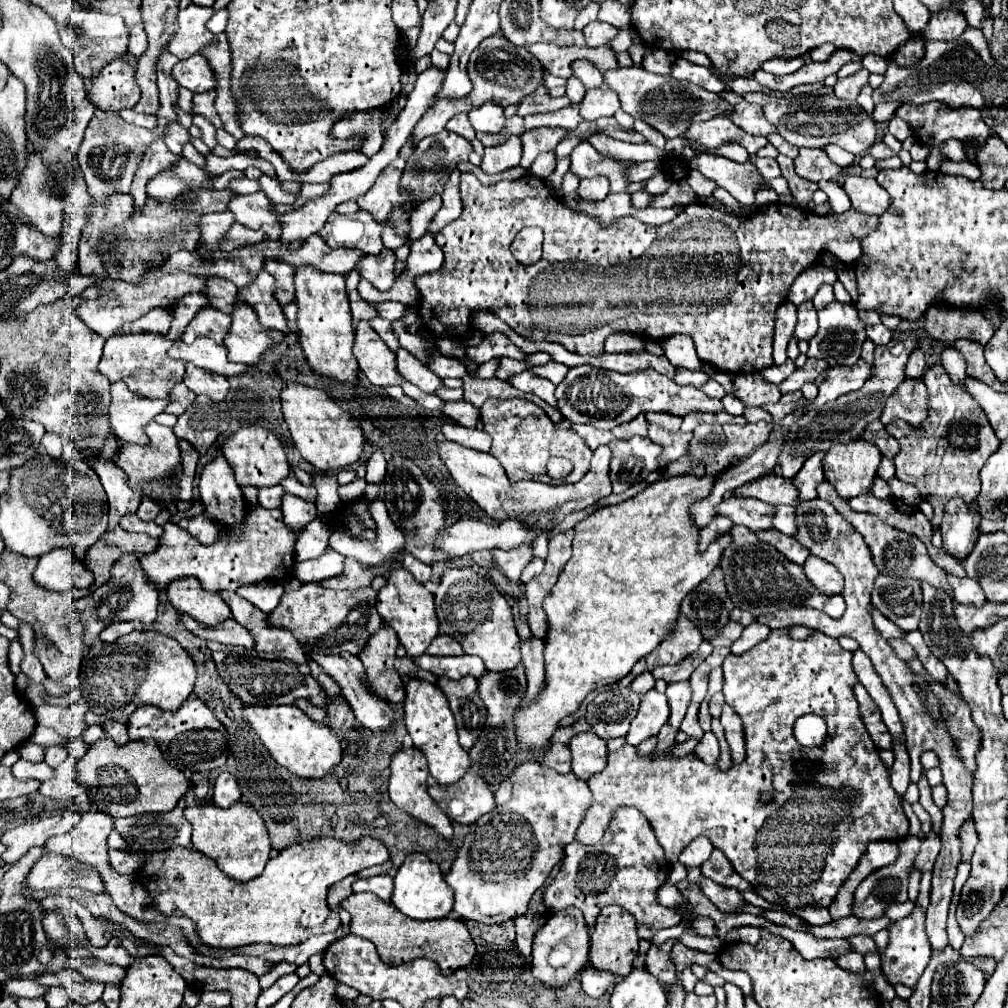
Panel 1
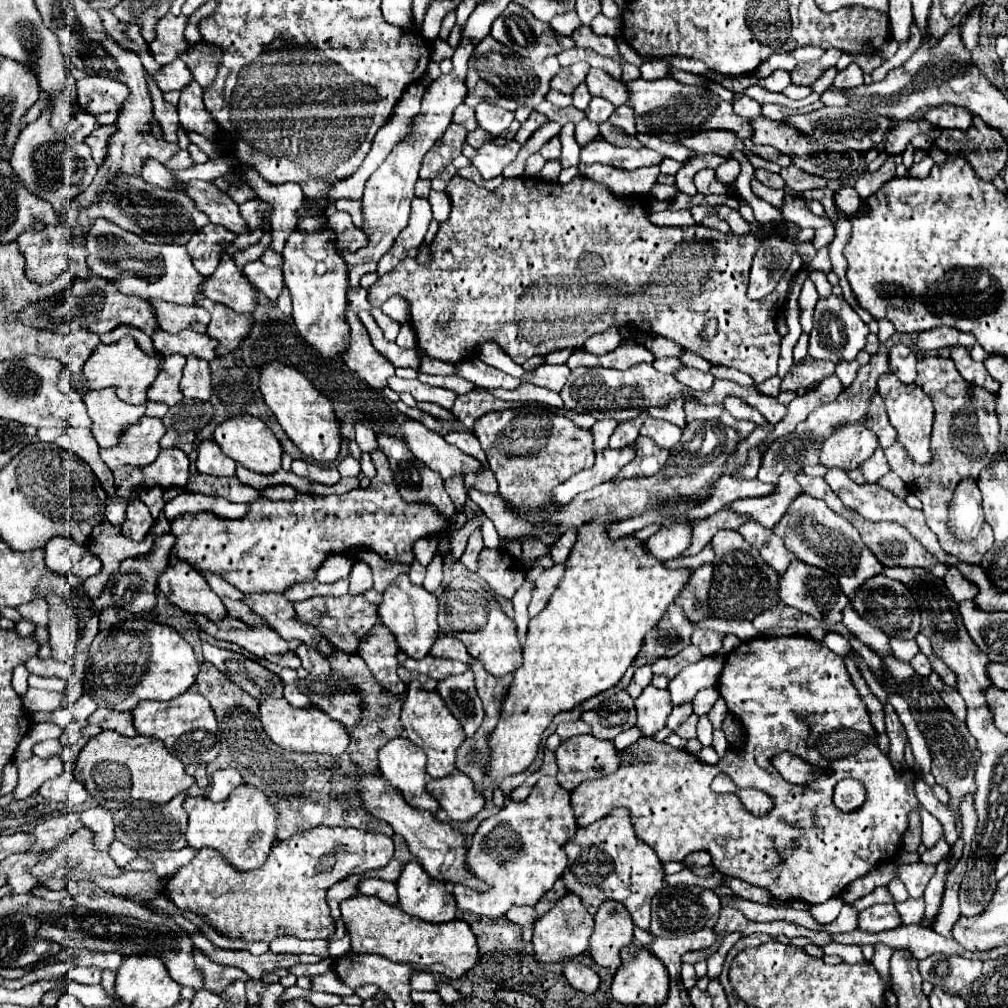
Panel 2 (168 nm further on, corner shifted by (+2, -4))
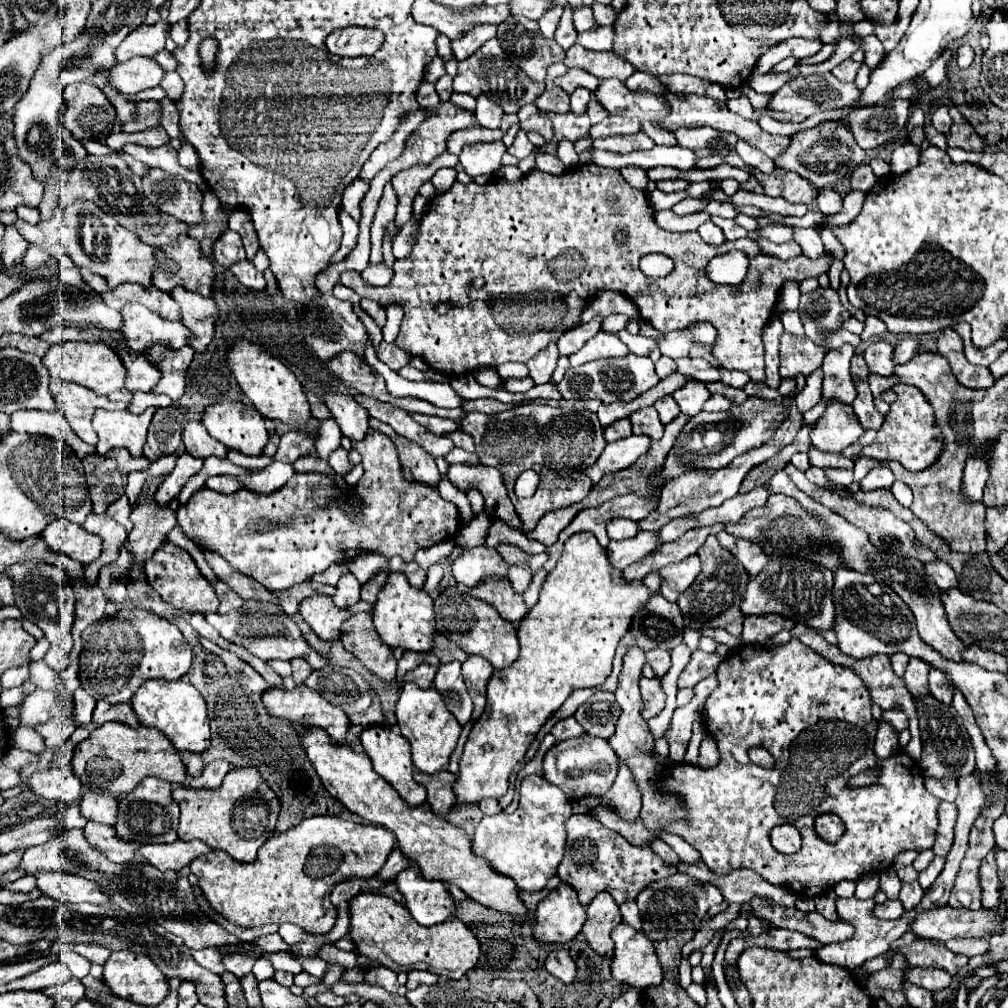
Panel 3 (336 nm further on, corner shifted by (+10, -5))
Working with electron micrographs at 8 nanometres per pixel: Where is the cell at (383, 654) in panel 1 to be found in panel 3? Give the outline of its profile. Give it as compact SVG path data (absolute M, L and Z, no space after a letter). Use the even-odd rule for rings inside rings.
M360 612L350 616L342 624L340 640L348 652L352 652L372 674L382 680L394 680L396 676L396 658L392 648L386 646L378 632L374 632L372 616L368 612Z

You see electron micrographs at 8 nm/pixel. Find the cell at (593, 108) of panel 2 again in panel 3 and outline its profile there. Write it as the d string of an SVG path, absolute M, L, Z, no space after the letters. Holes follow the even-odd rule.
M590 100L588 116L590 116L592 124L598 124L598 122L602 122L608 116L608 112L606 112L606 108L602 108L602 104L598 104L598 100Z

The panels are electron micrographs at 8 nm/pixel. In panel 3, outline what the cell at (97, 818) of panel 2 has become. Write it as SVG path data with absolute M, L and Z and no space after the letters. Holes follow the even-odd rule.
M88 790L80 800L80 808L86 818L114 826L118 814L118 802L120 800L112 792Z

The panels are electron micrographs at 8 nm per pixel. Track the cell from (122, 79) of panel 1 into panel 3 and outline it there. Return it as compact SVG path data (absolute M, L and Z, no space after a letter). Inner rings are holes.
M78 82L66 86L64 96L66 110L62 114L62 124L76 140L104 140L106 136L102 136L102 132L112 132L116 112L100 88Z

